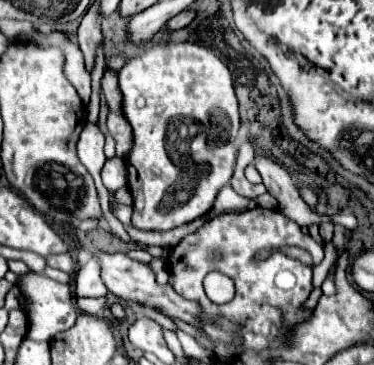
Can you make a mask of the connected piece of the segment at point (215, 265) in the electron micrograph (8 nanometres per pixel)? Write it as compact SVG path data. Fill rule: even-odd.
M249 209L243 213L227 213L215 217L213 221L199 227L195 233L187 235L177 247L169 251L167 269L173 277L173 289L179 291L185 299L197 299L211 311L211 315L227 315L241 325L239 337L243 337L243 349L263 349L263 347L279 347L281 329L293 327L311 315L311 311L303 311L303 303L311 293L311 275L313 267L319 265L324 259L324 249L311 235L303 235L301 227L285 217L279 209ZM283 247L301 247L313 257L313 265L305 265L299 259L285 255ZM269 249L267 259L257 259L257 253ZM219 253L219 257L215 257ZM219 271L233 279L235 283L235 297L227 305L215 305L209 301L203 289L203 275ZM255 305L273 305L281 311L281 321L273 317L253 315L249 313Z

